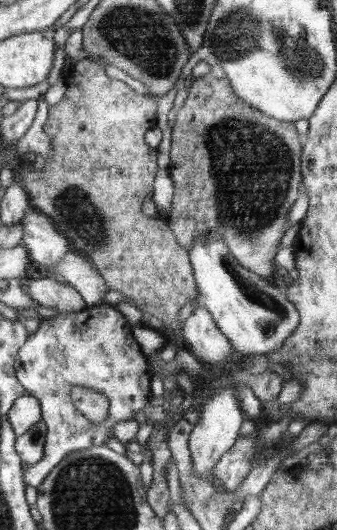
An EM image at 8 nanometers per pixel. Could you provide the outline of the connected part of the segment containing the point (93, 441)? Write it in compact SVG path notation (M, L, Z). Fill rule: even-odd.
M102 302L98 306L86 306L80 312L58 314L42 318L38 330L30 340L18 350L16 356L16 378L26 386L28 396L34 396L40 402L42 422L46 422L46 456L40 462L28 464L26 484L38 488L54 466L58 466L66 456L104 446L112 438L112 426L116 422L132 420L132 416L144 408L148 394L152 390L150 372L146 358L140 354L136 344L134 354L134 336L120 312ZM74 386L92 388L108 398L108 418L100 424L86 422L72 402Z

